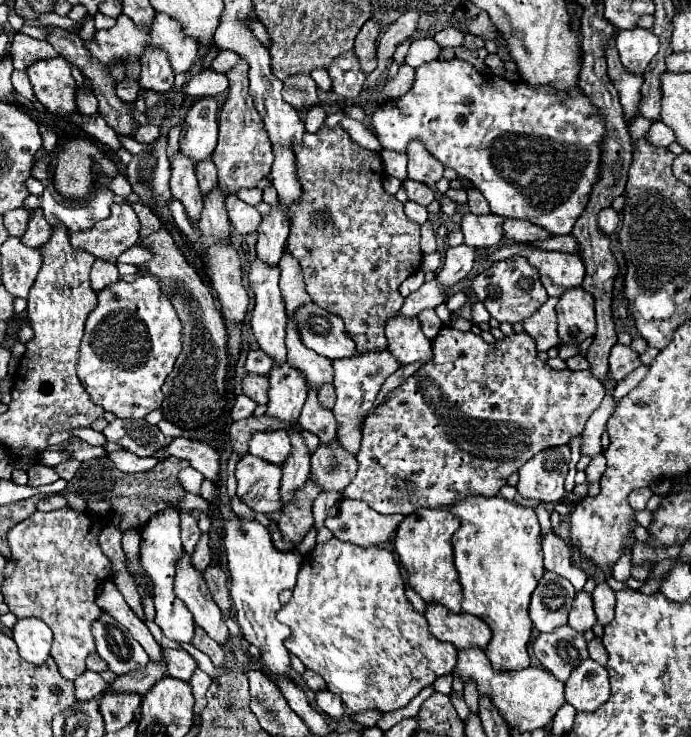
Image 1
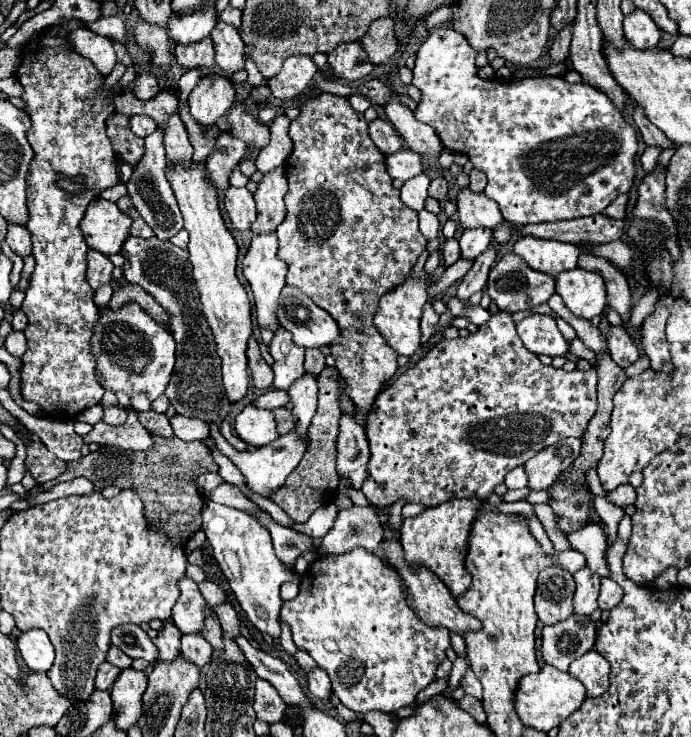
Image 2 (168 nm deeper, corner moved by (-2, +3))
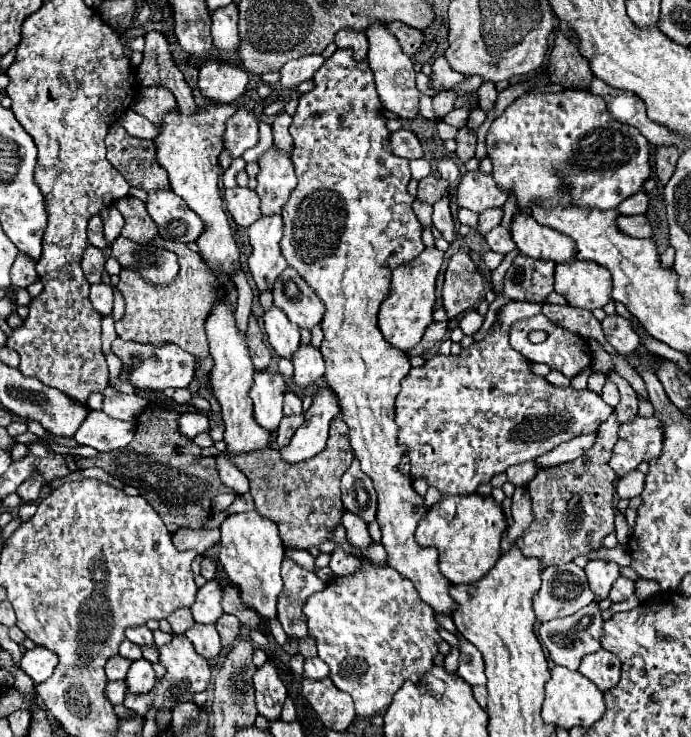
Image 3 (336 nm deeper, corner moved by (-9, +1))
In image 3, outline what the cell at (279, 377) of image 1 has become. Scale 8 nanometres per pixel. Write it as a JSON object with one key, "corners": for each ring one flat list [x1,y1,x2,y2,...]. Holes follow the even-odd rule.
{"corners":[[273,307,271,311,267,311,263,315,265,319,265,331,269,337,271,347,275,349,275,353,283,359,293,359,293,355,299,351,301,347,301,333,297,327,293,327,287,319,287,315]]}

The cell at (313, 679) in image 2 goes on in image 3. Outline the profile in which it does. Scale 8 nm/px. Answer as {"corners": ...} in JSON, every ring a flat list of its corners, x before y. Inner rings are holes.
{"corners":[[313,657,313,659,305,661,305,673,303,675,305,675,305,679,321,681,321,679,329,677,329,667,319,657]]}

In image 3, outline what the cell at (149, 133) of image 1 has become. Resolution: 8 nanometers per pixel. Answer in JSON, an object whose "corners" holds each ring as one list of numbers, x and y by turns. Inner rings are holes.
{"corners":[[127,111,127,113,123,115,123,119,121,119,121,125,125,127,125,131,127,131,129,135,141,137,141,139,155,139,157,133,159,133,157,127,155,127,149,119,137,115,135,111]]}

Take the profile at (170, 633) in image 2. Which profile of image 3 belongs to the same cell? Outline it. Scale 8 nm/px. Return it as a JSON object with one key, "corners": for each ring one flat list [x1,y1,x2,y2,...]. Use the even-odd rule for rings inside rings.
{"corners":[[181,609,181,611,175,611,173,615,169,615,167,619,171,623,171,629,173,629,173,635,183,635,187,629,191,629,195,623,193,623,193,617,191,617,191,611,189,609]]}

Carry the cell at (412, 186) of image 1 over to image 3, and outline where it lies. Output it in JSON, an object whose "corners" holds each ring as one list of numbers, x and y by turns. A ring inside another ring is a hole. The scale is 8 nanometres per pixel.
{"corners":[[443,197,433,205,433,225,443,233,443,239,447,239,449,243,455,239,455,223,449,211,449,197]]}

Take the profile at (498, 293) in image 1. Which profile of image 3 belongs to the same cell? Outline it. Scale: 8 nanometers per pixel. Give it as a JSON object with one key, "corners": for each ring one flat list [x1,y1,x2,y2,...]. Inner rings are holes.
{"corners":[[517,255,503,279,503,295,511,301,543,305,555,291,555,263]]}

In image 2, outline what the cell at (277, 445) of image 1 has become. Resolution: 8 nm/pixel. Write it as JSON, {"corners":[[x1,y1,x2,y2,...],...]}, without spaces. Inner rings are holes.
{"corners":[[254,403,246,405,238,415,236,415,236,425,234,425,238,437,252,445,252,447,264,447,278,439,276,433,276,421,274,413,268,409,258,409]]}

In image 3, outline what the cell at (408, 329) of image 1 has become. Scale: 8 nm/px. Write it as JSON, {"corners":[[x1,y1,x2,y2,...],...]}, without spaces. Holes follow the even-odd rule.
{"corners":[[425,249,417,259,393,271,391,293,381,303,381,309,379,309,379,329,393,347,405,353,421,341,425,329,433,323,433,305,437,299,435,281,441,265,443,265,443,253,439,249]]}

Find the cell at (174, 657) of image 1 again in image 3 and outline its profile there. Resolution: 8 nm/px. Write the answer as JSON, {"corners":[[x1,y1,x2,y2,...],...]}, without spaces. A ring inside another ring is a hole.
{"corners":[[193,625,185,637,193,643,197,655,209,659,217,659,223,651,221,641,219,641,219,633,215,629,215,625]]}

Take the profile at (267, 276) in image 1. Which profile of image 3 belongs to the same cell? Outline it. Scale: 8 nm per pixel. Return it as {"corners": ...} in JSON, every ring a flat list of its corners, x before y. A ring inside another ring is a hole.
{"corners":[[281,215,261,217,249,227,249,239,253,251,247,259,247,265,257,283,259,293,273,291,275,281,287,269,287,261,279,247,281,235,283,235]]}

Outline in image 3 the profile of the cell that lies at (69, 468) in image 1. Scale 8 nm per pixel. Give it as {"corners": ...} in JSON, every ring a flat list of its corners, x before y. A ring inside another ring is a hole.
{"corners":[[33,471,33,475,25,483,21,483,21,487,17,491,19,491,19,495,21,495,23,501,35,501,39,497,43,485,45,485,43,475,39,471]]}

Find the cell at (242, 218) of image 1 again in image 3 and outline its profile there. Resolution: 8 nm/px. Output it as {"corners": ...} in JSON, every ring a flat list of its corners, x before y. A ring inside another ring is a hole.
{"corners":[[233,187,225,191,227,211,231,213,233,221,241,227,249,227,261,217,259,211,259,197,249,187]]}

